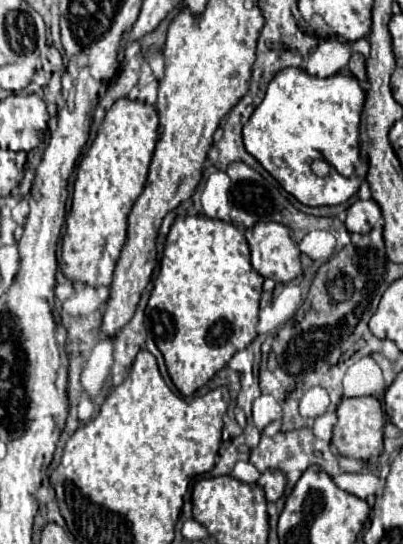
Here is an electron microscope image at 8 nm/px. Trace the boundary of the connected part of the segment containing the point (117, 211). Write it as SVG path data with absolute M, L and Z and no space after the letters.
M119 98L105 114L97 138L77 168L61 262L61 270L69 280L95 288L111 284L117 258L127 240L127 216L147 182L147 170L157 144L157 128L157 108L139 100Z

